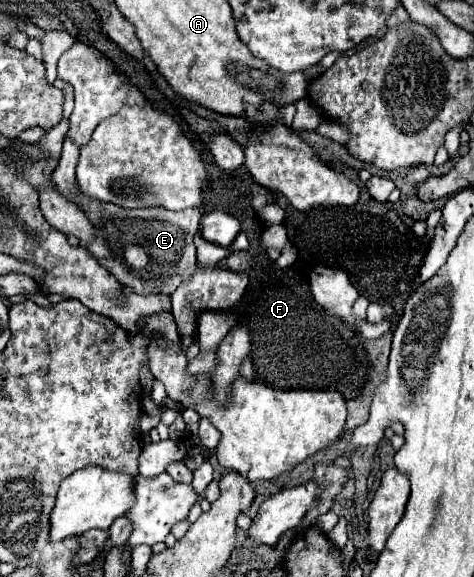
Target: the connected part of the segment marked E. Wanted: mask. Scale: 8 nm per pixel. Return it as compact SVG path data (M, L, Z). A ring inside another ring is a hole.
M79 193L77 203L89 217L91 225L95 227L95 241L89 247L89 253L109 269L117 279L121 275L121 285L135 289L135 293L167 293L171 295L191 273L195 271L195 245L193 235L199 229L201 209L191 207L179 213L167 211L163 207L149 207L149 209L123 209L113 203L99 203L83 197ZM135 271L141 281L135 281Z

